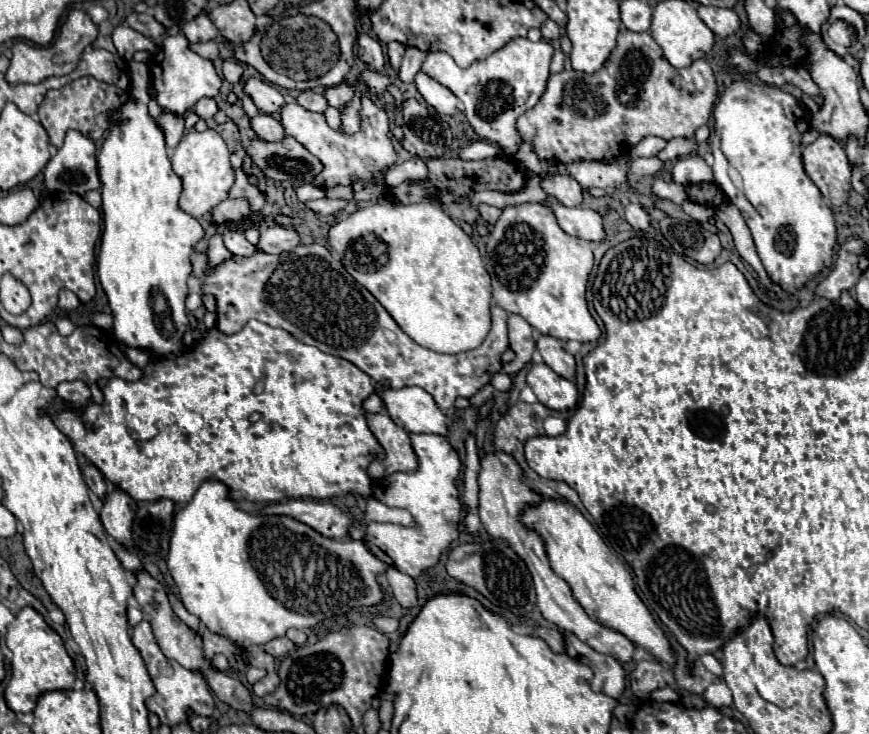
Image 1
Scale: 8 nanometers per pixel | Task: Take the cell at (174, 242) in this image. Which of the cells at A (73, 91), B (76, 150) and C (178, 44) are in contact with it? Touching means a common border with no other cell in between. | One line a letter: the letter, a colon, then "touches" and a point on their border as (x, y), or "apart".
A: touches (108, 119)
B: touches (97, 168)
C: touches (151, 80)

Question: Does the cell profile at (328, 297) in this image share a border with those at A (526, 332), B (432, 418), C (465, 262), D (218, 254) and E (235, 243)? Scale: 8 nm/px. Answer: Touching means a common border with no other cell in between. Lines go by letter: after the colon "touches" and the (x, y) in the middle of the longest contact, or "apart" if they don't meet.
A: touches (507, 331)
B: touches (420, 388)
C: touches (394, 319)
D: touches (221, 264)
E: touches (245, 256)

